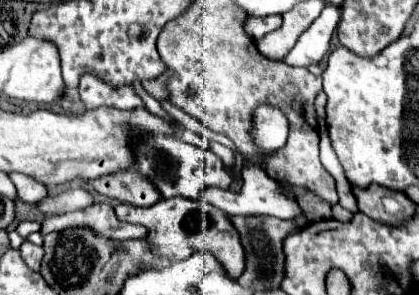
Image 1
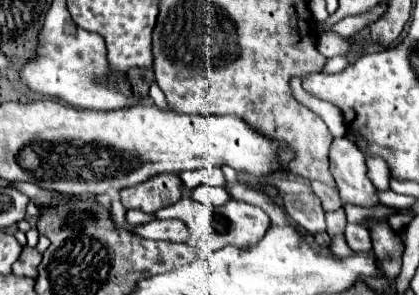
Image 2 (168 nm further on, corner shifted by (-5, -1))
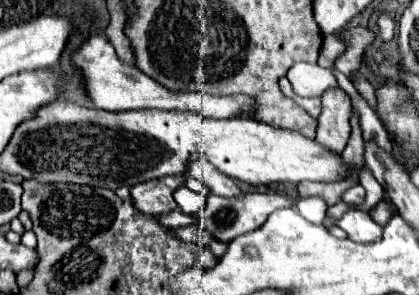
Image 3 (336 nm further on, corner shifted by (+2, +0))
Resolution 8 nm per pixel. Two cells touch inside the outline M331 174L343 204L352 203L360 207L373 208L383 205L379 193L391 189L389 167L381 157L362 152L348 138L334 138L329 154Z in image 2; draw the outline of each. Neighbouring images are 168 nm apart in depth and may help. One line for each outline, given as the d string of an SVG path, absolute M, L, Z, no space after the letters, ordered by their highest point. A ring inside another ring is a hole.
M334 138L329 154L331 174L343 204L373 208L383 205L379 191L367 176L364 152L348 138Z
M365 152L363 156L367 163L367 176L371 179L371 183L377 187L377 191L383 192L391 189L389 167L385 161L381 157L375 157L375 155Z

